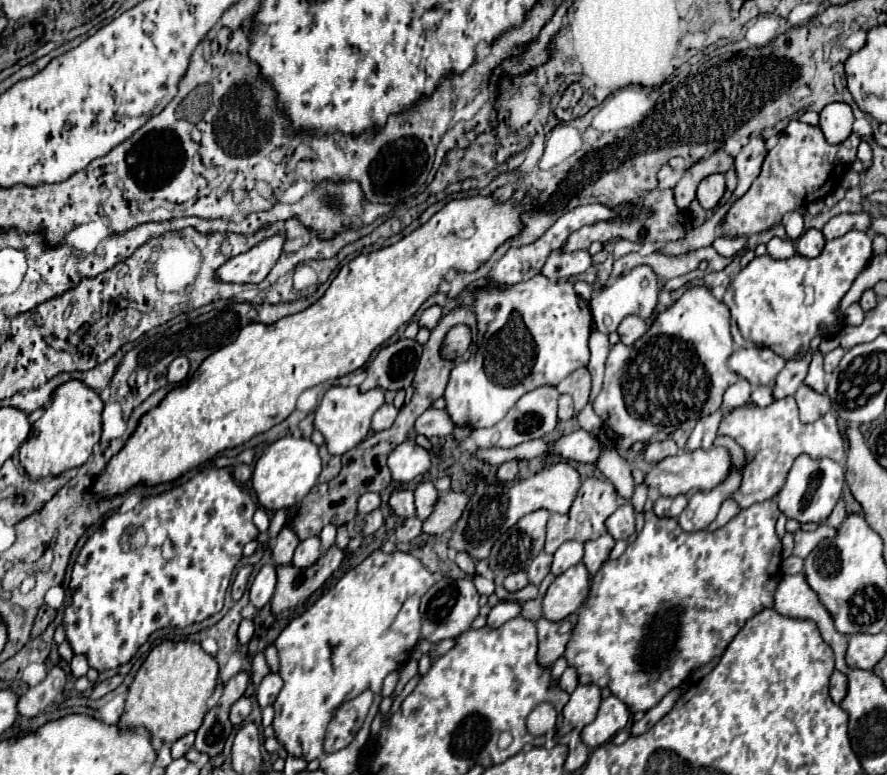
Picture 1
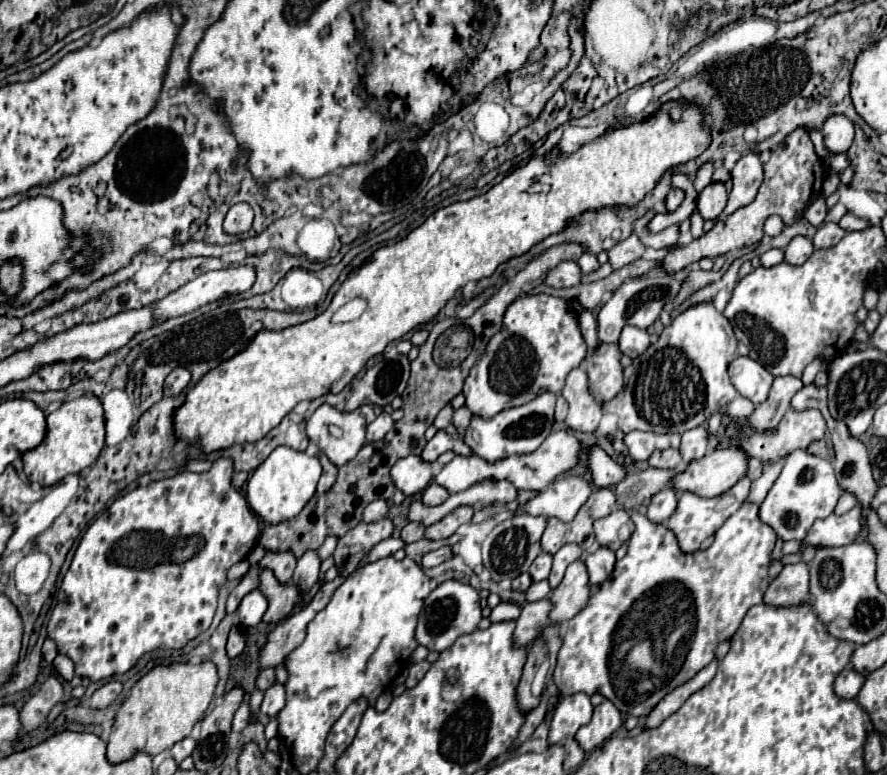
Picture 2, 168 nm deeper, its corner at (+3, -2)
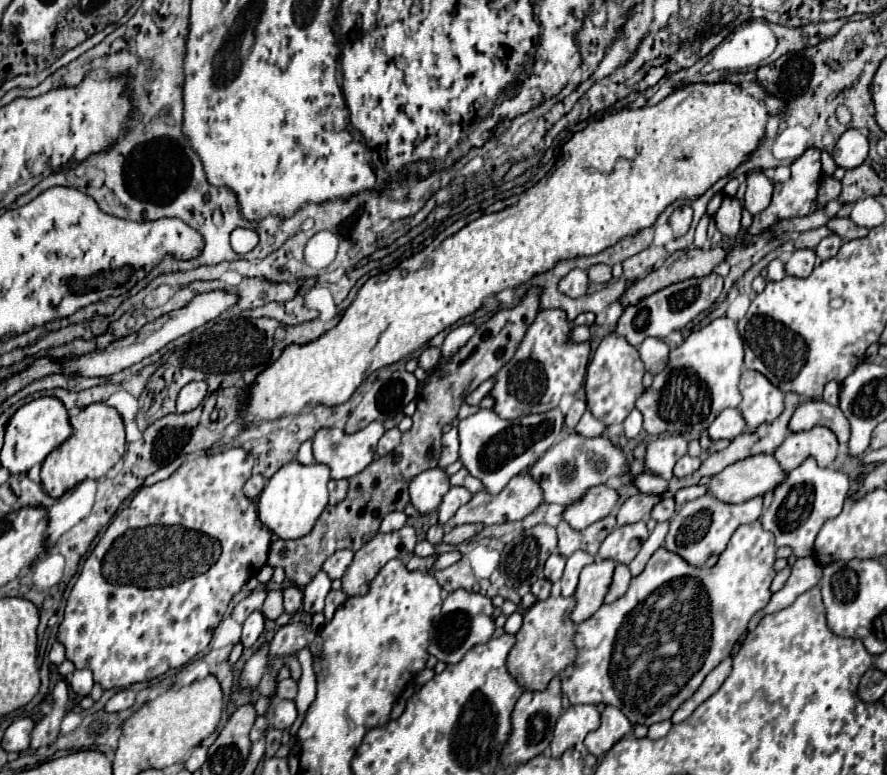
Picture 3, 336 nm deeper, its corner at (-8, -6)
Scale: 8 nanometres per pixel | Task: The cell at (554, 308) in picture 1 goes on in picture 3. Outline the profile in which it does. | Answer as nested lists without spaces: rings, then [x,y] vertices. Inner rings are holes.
[[[540,309],[532,325],[528,327],[524,339],[520,341],[520,347],[516,349],[514,357],[504,363],[504,367],[494,375],[494,387],[490,391],[490,397],[494,399],[494,413],[502,419],[516,419],[530,413],[544,413],[548,409],[554,409],[562,395],[576,395],[584,387],[586,379],[586,367],[590,357],[590,343],[574,343],[572,337],[572,323],[562,309]]]

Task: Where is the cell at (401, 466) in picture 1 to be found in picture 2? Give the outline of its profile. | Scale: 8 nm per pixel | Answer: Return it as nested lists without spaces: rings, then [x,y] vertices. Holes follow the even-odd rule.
[[[409,455],[393,465],[391,477],[399,491],[403,491],[405,495],[415,495],[429,485],[429,481],[433,479],[433,471],[431,463],[423,461],[417,455]]]

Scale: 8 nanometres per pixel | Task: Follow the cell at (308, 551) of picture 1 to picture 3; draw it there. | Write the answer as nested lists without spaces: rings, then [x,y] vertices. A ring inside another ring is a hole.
[[[318,571],[312,581],[304,587],[304,609],[308,613],[318,613],[324,609],[324,597],[330,591],[330,579],[324,571]]]

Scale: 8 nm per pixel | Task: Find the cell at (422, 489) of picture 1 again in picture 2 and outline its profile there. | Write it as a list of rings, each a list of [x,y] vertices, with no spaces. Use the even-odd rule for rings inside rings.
[[[431,483],[431,485],[423,491],[423,503],[429,505],[429,507],[441,505],[449,495],[451,495],[451,493],[449,493],[445,487],[441,487],[441,485],[437,485],[437,483]]]

